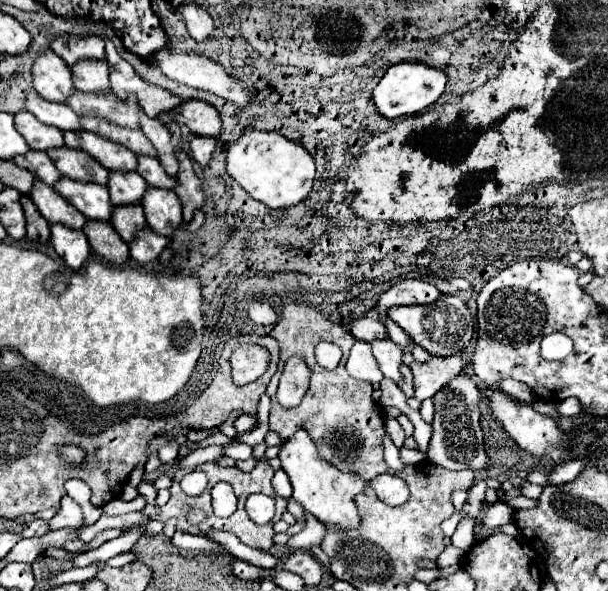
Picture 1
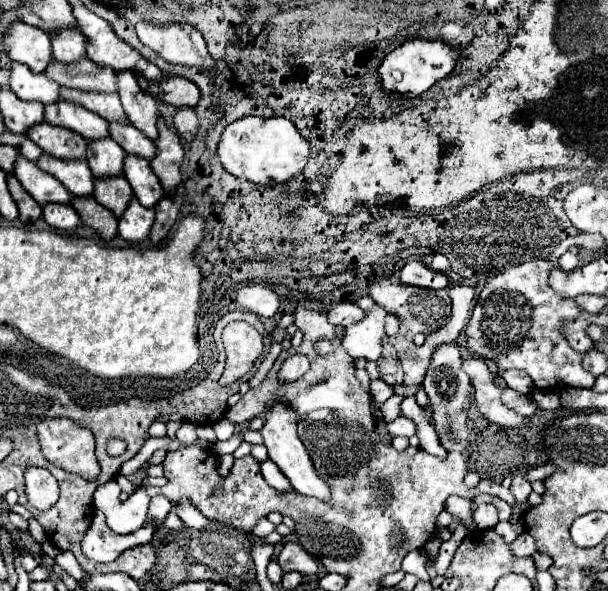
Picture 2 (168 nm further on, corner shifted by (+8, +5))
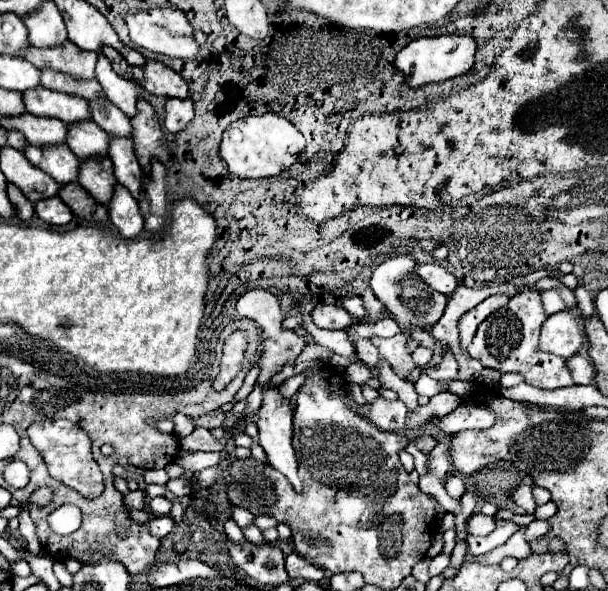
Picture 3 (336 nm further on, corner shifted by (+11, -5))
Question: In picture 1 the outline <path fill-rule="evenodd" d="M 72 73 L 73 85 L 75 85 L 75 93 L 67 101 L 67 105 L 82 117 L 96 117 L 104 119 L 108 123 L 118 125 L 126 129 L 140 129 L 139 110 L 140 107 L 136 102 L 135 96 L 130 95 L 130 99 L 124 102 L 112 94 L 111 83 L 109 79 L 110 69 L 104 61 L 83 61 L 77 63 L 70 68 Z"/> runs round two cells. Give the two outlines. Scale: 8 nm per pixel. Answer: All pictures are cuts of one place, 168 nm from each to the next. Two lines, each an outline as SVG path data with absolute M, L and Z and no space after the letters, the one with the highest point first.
M83 61L70 68L76 91L83 93L112 94L110 69L104 61Z
M75 91L66 104L79 118L96 117L118 127L140 129L140 107L133 94L124 102L114 94L98 95Z

